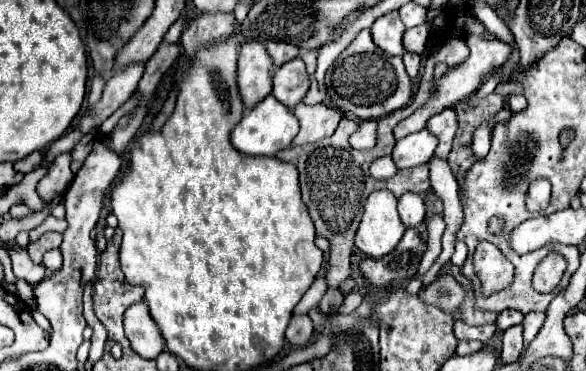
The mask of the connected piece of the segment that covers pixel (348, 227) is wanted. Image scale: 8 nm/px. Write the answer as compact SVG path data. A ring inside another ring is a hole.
M448 38L444 40L444 46L428 56L426 64L424 64L424 74L420 80L420 88L416 92L416 98L398 112L392 112L390 116L382 118L378 124L378 142L372 150L354 150L350 146L350 136L358 130L358 122L342 118L336 132L330 138L318 140L316 144L304 144L304 146L290 146L286 150L278 152L278 158L284 162L290 162L298 168L300 172L300 188L302 188L302 200L310 210L310 218L316 226L316 236L328 238L330 242L330 256L328 256L328 270L326 270L326 282L328 288L338 288L348 276L350 276L350 254L354 248L354 234L358 228L358 222L362 218L362 206L368 198L370 192L378 190L378 188L388 188L394 192L394 196L398 198L402 192L416 192L416 194L424 194L430 188L430 180L428 180L428 164L420 164L416 168L408 168L408 170L398 170L398 174L390 180L374 180L368 174L368 166L372 160L380 158L380 156L390 156L396 140L392 136L392 128L402 120L408 118L416 108L420 108L430 96L432 96L432 88L434 86L434 68L440 62L446 62L448 66L456 66L458 60L456 58L468 58L468 48L464 44L462 38Z

